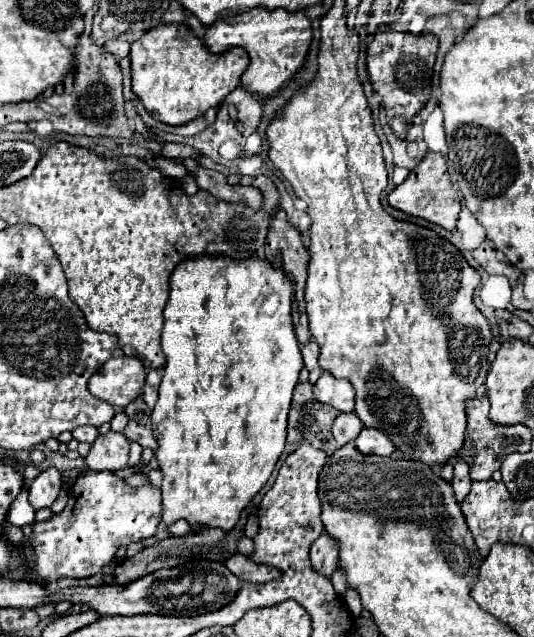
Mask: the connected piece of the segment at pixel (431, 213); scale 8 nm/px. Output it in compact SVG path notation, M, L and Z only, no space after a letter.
M427 152L427 156L421 160L421 164L417 164L417 168L413 168L413 172L409 172L405 182L399 184L393 192L389 192L387 200L393 208L397 208L405 214L411 214L411 216L425 218L433 224L439 224L439 226L447 228L447 230L455 228L457 214L461 210L459 194L449 180L447 158L443 154L437 154L437 152Z

